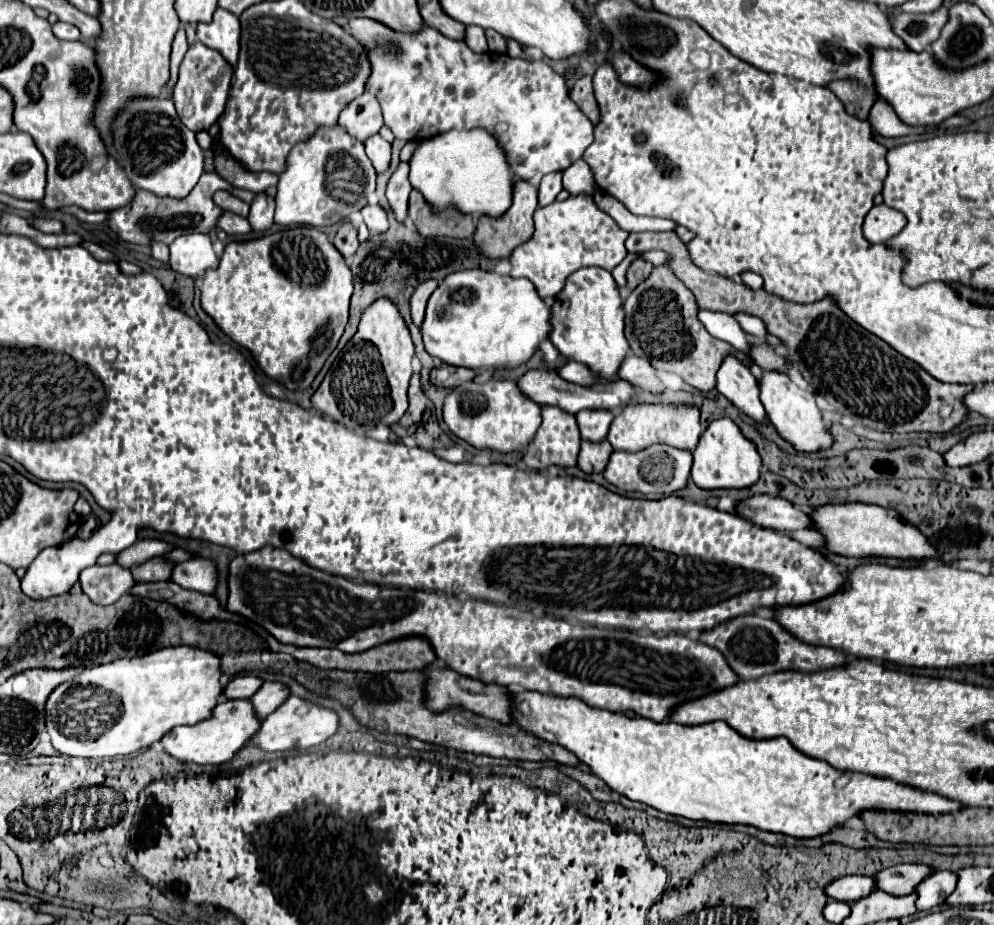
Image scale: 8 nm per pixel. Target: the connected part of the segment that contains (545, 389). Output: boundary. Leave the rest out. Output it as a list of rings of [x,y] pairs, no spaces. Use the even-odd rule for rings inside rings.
[[[527,370],[519,380],[517,386],[521,390],[521,394],[533,402],[537,402],[539,406],[557,406],[569,414],[577,414],[579,410],[617,410],[621,406],[625,406],[631,396],[635,394],[635,388],[631,388],[631,384],[627,384],[625,380],[613,380],[611,384],[603,384],[603,382],[595,382],[591,386],[577,386],[577,384],[567,384],[565,380],[559,380],[559,376],[555,376],[553,370]]]

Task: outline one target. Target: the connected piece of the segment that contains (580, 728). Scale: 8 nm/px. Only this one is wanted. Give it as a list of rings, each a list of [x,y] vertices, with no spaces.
[[[539,692],[515,694],[515,698],[533,706],[535,722],[525,724],[519,718],[523,728],[529,726],[531,732],[543,736],[543,740],[575,752],[611,790],[673,816],[719,824],[745,824],[793,838],[815,838],[841,828],[847,820],[865,810],[947,814],[963,808],[963,804],[945,796],[871,774],[851,774],[849,786],[839,790],[833,782],[841,772],[827,762],[801,754],[787,738],[741,738],[725,722],[701,726],[659,724],[647,718],[627,718],[593,708],[579,698]]]

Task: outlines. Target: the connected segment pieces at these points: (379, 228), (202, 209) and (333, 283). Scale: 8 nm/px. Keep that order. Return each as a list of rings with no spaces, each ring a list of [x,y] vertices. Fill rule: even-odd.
[[[369,204],[367,208],[363,208],[361,214],[363,214],[363,220],[365,220],[365,224],[367,224],[367,228],[369,228],[371,234],[383,234],[383,232],[387,232],[389,224],[387,224],[385,210],[381,206]]]
[[[215,172],[203,174],[197,186],[193,188],[191,196],[187,196],[187,200],[157,200],[149,192],[137,190],[133,200],[127,206],[109,212],[109,228],[121,240],[131,244],[141,244],[141,246],[151,246],[153,242],[163,242],[169,246],[177,236],[183,236],[183,234],[193,234],[193,232],[209,234],[217,226],[217,220],[221,216],[221,208],[213,202],[213,194],[217,190],[229,190],[231,194],[248,204],[252,202],[255,195],[251,191],[233,188],[225,178],[221,178]]]
[[[301,228],[301,236],[279,232],[243,244],[227,244],[215,270],[205,272],[201,308],[239,346],[247,348],[259,368],[289,390],[311,386],[329,354],[335,350],[349,316],[353,276],[339,250],[319,228]]]

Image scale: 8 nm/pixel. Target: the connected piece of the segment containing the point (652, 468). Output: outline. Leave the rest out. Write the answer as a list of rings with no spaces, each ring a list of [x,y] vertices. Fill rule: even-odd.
[[[655,444],[653,448],[629,454],[629,452],[613,452],[611,460],[603,472],[605,480],[617,486],[623,492],[641,492],[641,494],[659,494],[667,496],[687,486],[689,470],[691,470],[691,454],[679,452],[677,448]]]

